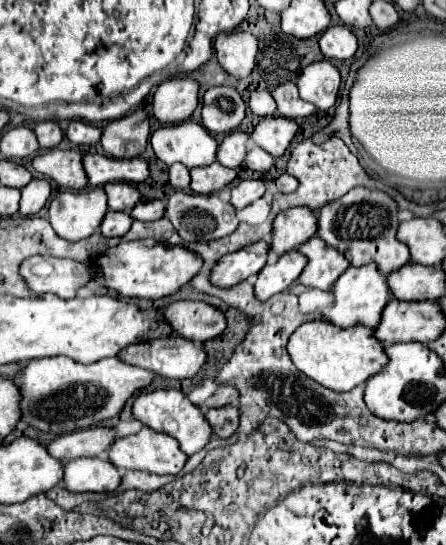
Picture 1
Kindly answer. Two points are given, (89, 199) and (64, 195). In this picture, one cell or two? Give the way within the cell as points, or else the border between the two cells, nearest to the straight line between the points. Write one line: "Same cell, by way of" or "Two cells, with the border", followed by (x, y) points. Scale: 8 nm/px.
Same cell, by way of (77, 202)

